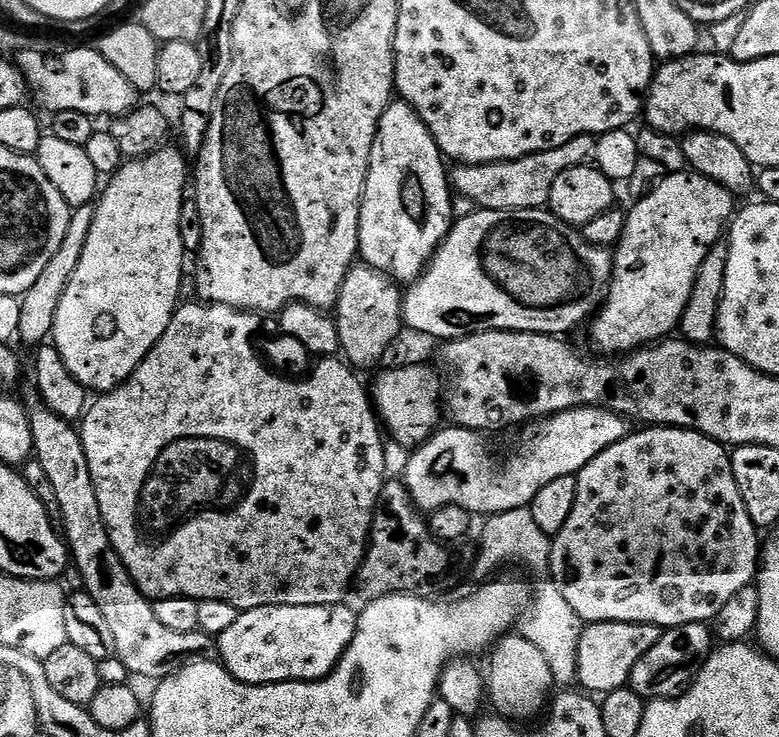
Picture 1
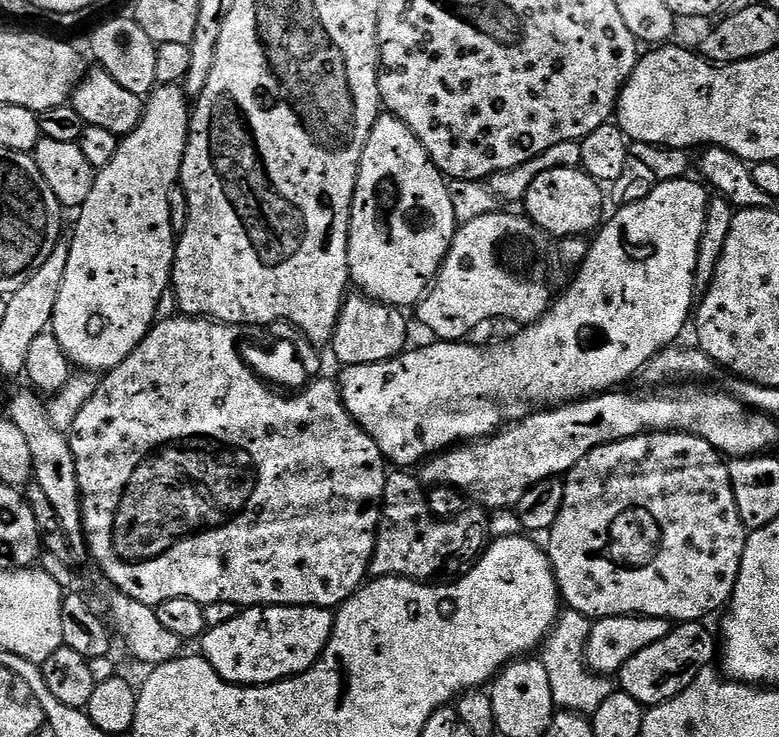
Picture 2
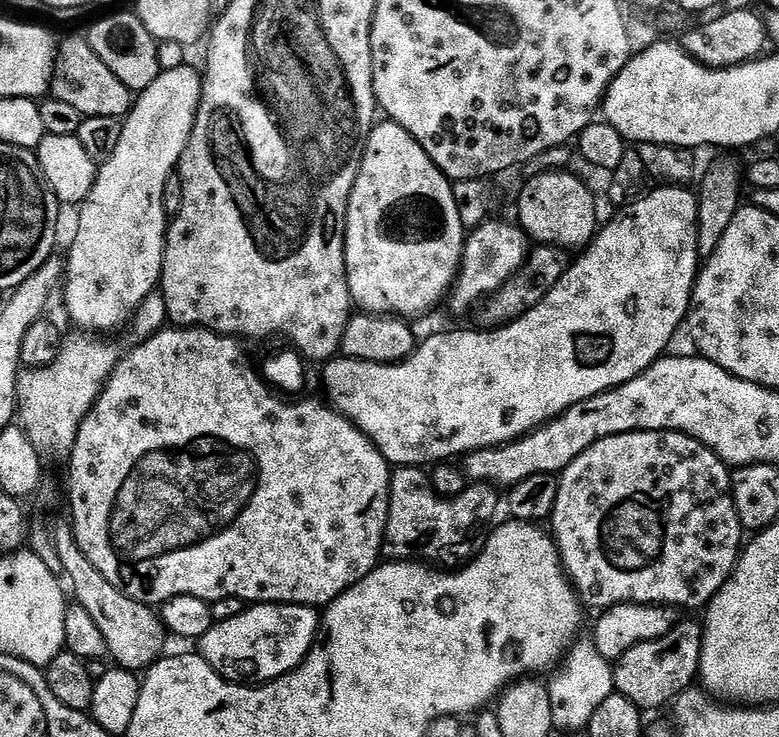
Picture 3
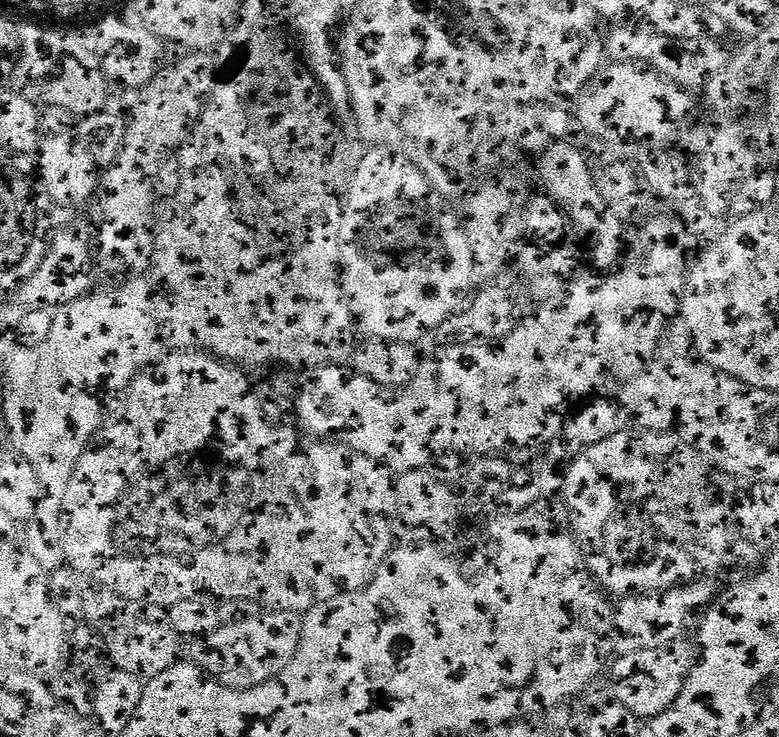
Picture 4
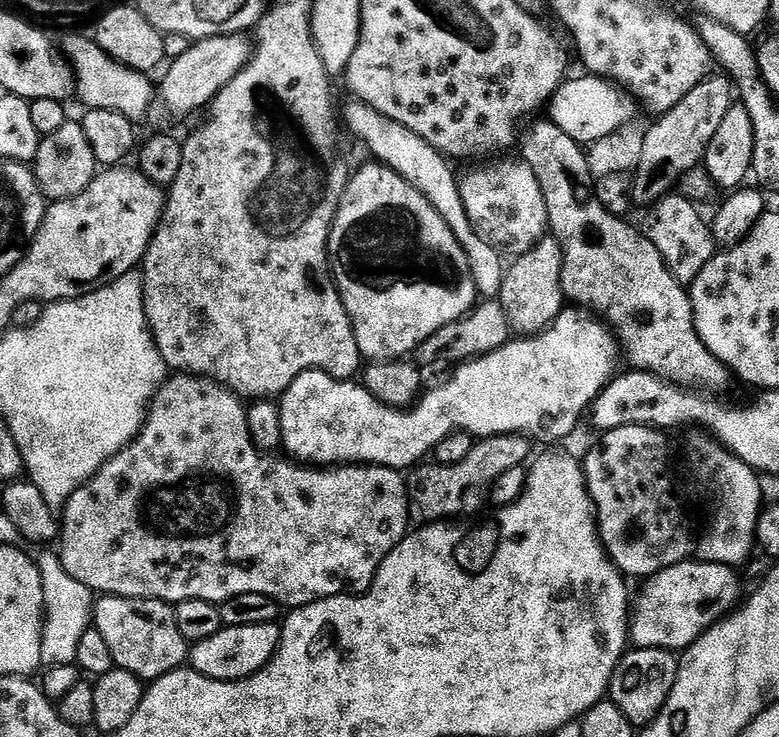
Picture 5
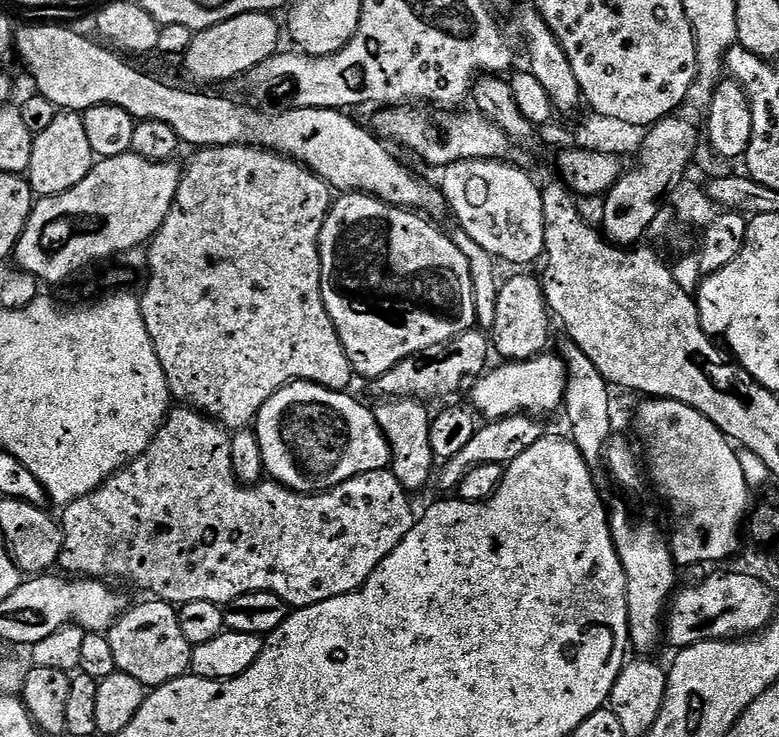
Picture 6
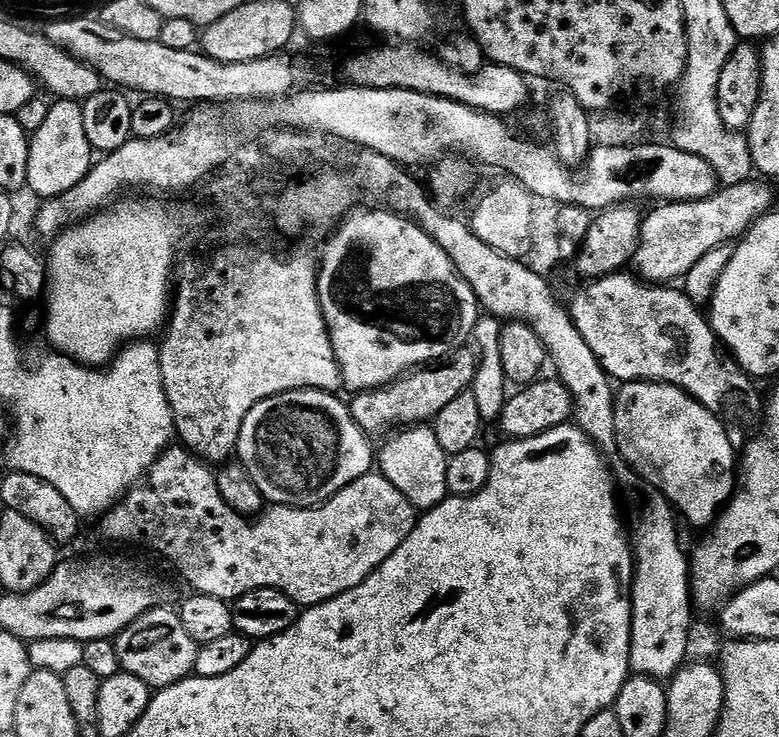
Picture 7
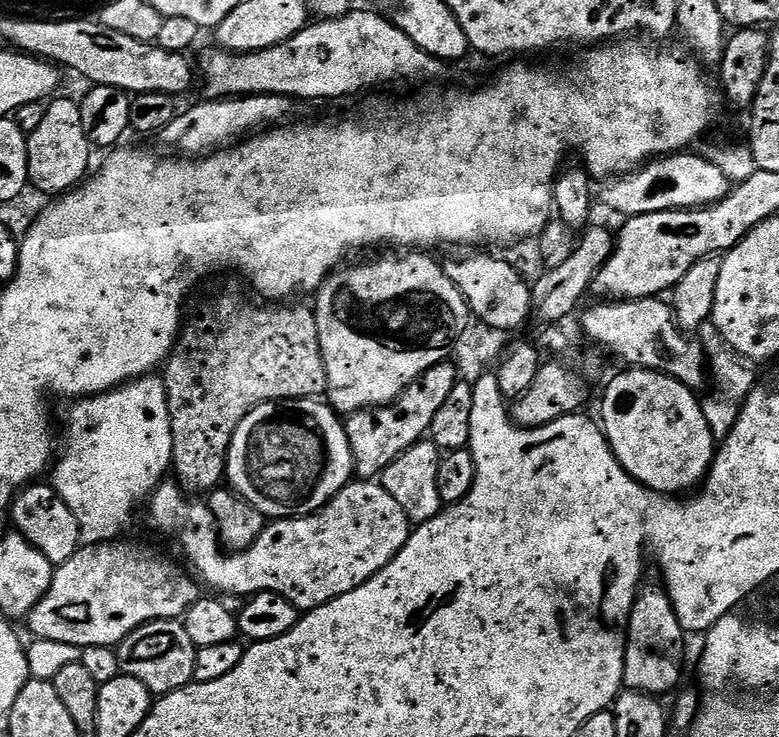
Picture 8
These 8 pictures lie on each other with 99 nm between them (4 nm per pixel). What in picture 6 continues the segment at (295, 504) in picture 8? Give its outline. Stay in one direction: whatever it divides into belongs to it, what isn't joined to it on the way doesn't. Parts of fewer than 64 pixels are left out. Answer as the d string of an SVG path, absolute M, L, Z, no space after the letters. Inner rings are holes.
M297 380L279 388L256 412L254 431L262 454L264 471L275 483L291 492L327 492L355 476L383 472L391 465L392 451L371 407L359 404L347 391L335 392L317 384Z

